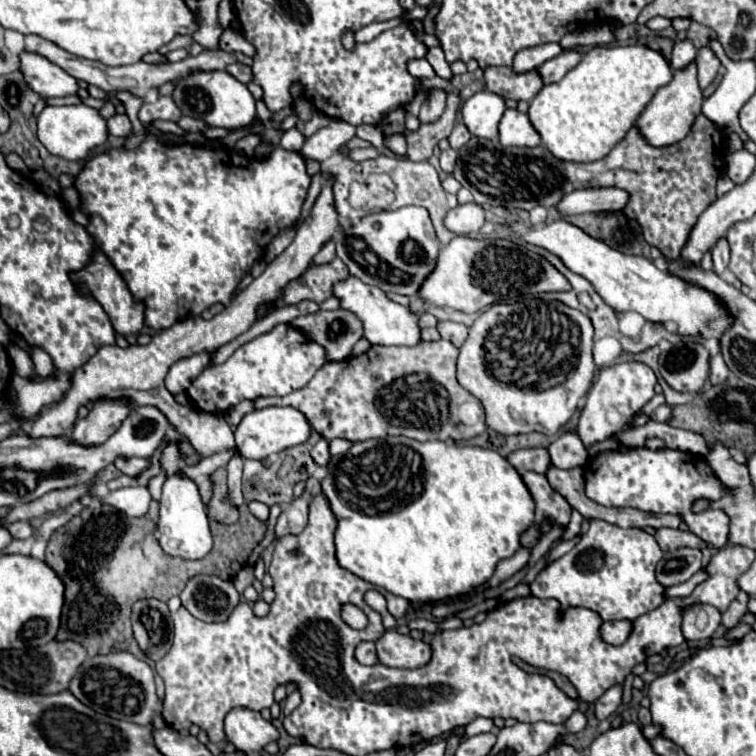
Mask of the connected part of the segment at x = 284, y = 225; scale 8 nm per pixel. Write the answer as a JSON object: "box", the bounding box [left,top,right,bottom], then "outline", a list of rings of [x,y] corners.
{"box":[73,136,311,330],"outline":[[[147,136],[137,148],[131,148],[131,150],[119,146],[119,148],[109,148],[105,152],[95,154],[93,158],[87,160],[87,164],[75,176],[75,182],[73,182],[73,186],[81,198],[81,212],[89,216],[89,224],[87,224],[89,236],[95,240],[95,244],[103,250],[103,254],[109,258],[109,262],[121,274],[121,278],[125,280],[133,298],[137,302],[145,304],[145,326],[149,326],[153,330],[171,328],[171,324],[179,322],[181,316],[185,316],[185,312],[189,312],[187,316],[195,318],[203,310],[211,308],[213,304],[227,306],[231,302],[233,292],[237,290],[239,282],[243,280],[245,274],[251,272],[253,262],[263,256],[263,252],[271,244],[271,240],[297,224],[297,220],[301,218],[301,210],[303,210],[303,202],[307,198],[309,184],[311,184],[311,176],[307,174],[307,164],[301,158],[301,154],[283,150],[281,146],[277,146],[273,150],[273,154],[267,158],[249,158],[249,156],[243,156],[233,150],[203,148],[203,146],[191,146],[191,144],[167,146],[165,142],[161,142],[155,136]]]}

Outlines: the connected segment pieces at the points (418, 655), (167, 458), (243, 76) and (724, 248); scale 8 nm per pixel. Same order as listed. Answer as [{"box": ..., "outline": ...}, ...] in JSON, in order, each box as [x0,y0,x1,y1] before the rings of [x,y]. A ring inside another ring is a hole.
[{"box":[375,630,431,668],"outline":[[[385,630],[375,642],[377,658],[385,666],[397,668],[421,668],[431,658],[431,648],[425,642],[417,642],[411,636],[403,636],[397,630]]]},{"box":[157,440,211,560],"outline":[[[169,440],[167,446],[161,452],[161,468],[165,472],[165,484],[163,484],[163,496],[161,496],[161,510],[159,510],[159,532],[157,540],[161,548],[169,556],[181,556],[189,560],[199,560],[203,558],[211,546],[211,530],[209,530],[209,520],[207,520],[207,510],[201,500],[197,484],[183,476],[183,462],[185,456],[179,448],[179,440]]]},{"box":[225,64,253,84],"outline":[[[231,64],[231,68],[225,68],[231,76],[235,76],[239,82],[243,84],[249,84],[253,80],[253,74],[251,74],[251,68],[245,66],[245,64]]]},{"box":[711,238,729,276],"outline":[[[721,238],[715,244],[715,248],[711,250],[711,254],[713,254],[713,268],[721,276],[727,270],[727,264],[729,264],[729,244],[727,244],[727,240]]]}]

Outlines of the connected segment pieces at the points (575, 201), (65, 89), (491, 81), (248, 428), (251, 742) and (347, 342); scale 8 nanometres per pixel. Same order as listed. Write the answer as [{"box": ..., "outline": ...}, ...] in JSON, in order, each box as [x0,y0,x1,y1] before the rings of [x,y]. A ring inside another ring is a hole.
[{"box":[557,188,627,216],"outline":[[[585,188],[573,190],[561,198],[557,204],[557,212],[571,216],[571,214],[585,214],[585,212],[615,212],[627,204],[627,192],[619,188]]]},{"box":[21,52,79,96],"outline":[[[23,52],[21,72],[25,74],[27,84],[31,84],[31,88],[35,88],[35,92],[41,96],[71,96],[79,90],[79,84],[73,76],[39,54]]]},{"box":[485,66,543,102],"outline":[[[499,66],[499,68],[485,68],[485,84],[491,92],[503,98],[529,102],[543,88],[543,78],[537,68],[517,74],[511,68]]]},{"box":[235,406,311,460],"outline":[[[287,406],[261,408],[261,410],[253,410],[253,412],[243,416],[243,420],[239,422],[239,426],[235,430],[235,444],[237,444],[237,450],[243,458],[265,460],[275,452],[303,444],[309,438],[309,434],[311,434],[311,428],[299,410],[287,408]]]},{"box":[225,708,279,754],"outline":[[[233,708],[225,716],[225,736],[237,750],[251,754],[261,752],[265,744],[277,740],[279,732],[259,712],[249,708]]]},{"box":[291,310,363,362],"outline":[[[347,310],[333,312],[315,312],[299,316],[291,322],[295,330],[299,330],[309,340],[321,344],[325,348],[327,362],[347,360],[351,356],[351,348],[363,336],[363,326],[359,318]]]}]

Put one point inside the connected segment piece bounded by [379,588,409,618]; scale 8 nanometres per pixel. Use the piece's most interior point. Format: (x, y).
(398, 606)

